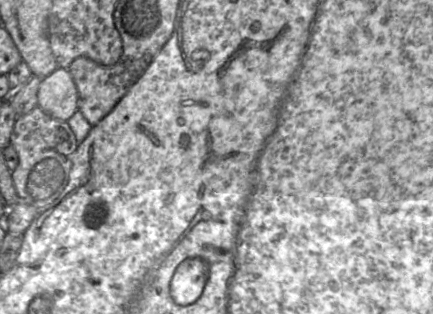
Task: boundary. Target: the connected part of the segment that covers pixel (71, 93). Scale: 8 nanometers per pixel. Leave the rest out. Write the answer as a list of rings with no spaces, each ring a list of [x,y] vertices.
[[[58,67],[43,78],[37,101],[45,113],[67,122],[78,110],[78,90],[69,70]]]

